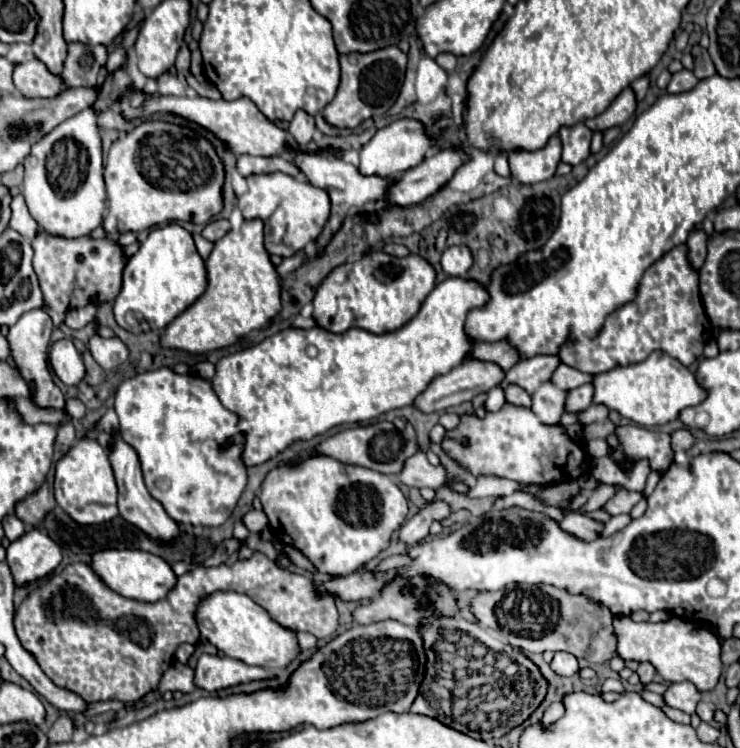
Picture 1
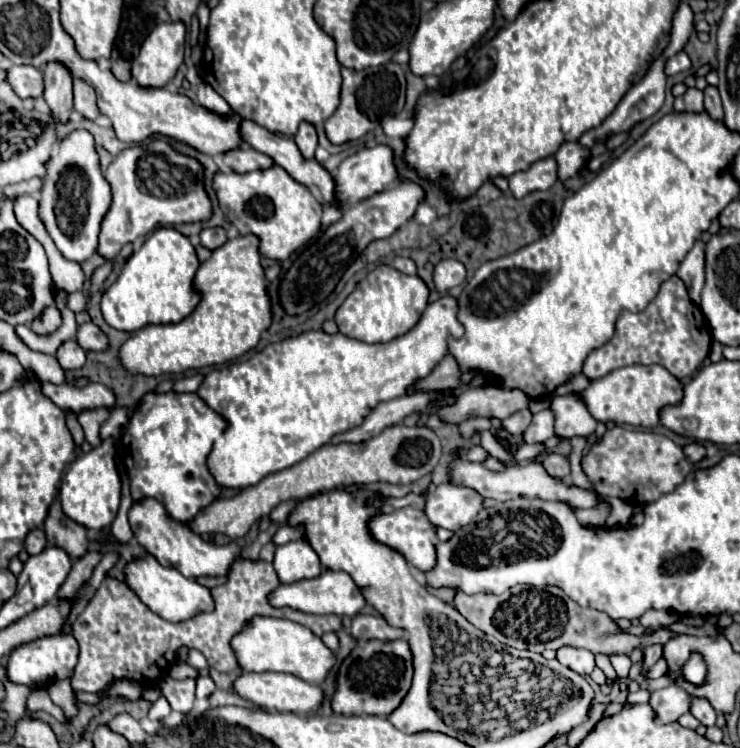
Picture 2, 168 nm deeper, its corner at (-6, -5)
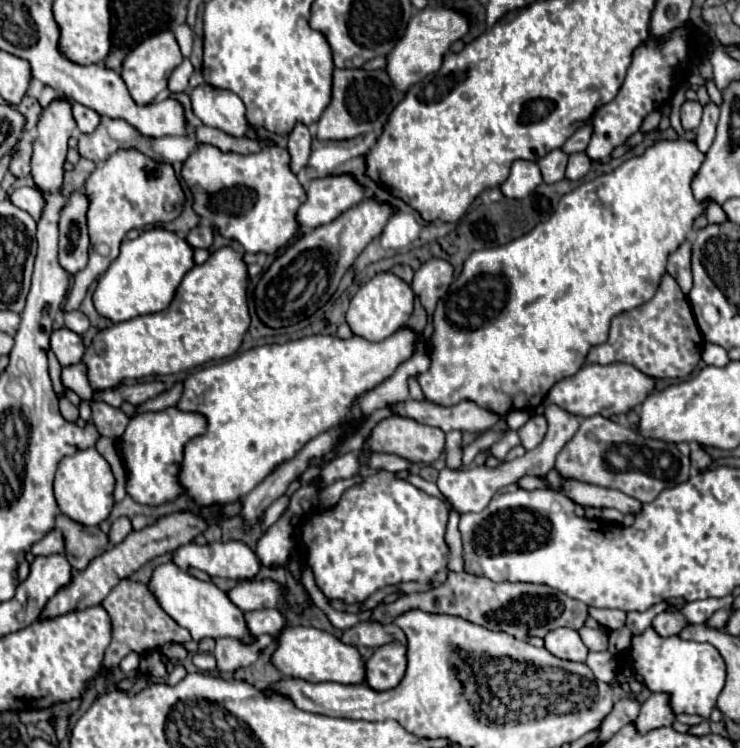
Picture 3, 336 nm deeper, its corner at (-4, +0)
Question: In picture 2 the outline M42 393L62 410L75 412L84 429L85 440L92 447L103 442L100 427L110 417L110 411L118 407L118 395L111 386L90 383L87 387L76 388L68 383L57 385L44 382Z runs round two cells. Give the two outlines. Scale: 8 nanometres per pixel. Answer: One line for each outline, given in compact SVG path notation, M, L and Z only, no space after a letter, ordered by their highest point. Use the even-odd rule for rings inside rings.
M44 382L42 393L62 410L74 411L76 415L99 408L112 411L118 407L118 395L111 386L100 383L90 383L87 387L76 388L68 383L57 385Z
M99 408L96 411L87 411L77 414L79 424L84 429L84 437L92 447L97 447L103 442L100 436L100 427L110 417L110 411L105 411L105 408Z

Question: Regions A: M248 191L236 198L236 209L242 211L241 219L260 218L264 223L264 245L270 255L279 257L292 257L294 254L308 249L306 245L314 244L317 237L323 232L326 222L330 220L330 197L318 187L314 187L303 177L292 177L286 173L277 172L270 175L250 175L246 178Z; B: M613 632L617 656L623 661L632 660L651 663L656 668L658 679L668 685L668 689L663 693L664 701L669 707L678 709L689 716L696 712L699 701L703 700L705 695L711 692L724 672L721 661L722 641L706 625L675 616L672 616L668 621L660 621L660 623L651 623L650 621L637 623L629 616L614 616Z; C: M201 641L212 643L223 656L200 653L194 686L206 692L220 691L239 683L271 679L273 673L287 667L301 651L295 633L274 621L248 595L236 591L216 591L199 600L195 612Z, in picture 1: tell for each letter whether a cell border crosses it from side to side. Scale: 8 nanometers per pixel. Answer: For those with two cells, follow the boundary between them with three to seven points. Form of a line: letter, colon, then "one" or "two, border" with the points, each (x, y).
A: one
B: two, border (668, 685), (671, 682), (689, 680), (704, 695)
C: two, border (224, 655), (236, 658), (247, 664), (267, 668), (272, 673)

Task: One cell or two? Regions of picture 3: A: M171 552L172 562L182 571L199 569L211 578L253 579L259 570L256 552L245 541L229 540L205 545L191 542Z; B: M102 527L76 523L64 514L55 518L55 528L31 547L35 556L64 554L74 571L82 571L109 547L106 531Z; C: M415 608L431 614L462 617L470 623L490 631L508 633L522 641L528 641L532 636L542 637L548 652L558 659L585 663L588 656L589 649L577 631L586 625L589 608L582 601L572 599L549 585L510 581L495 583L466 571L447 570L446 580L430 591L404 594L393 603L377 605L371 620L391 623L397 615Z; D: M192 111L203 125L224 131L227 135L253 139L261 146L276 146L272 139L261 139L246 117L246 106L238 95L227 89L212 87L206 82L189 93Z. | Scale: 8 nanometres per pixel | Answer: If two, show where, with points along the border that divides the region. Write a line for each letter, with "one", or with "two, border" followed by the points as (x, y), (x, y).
A: one
B: two, border (55, 528), (61, 532), (64, 540), (63, 553)
C: two, border (576, 631), (573, 628), (562, 626), (550, 630), (542, 637)
D: one

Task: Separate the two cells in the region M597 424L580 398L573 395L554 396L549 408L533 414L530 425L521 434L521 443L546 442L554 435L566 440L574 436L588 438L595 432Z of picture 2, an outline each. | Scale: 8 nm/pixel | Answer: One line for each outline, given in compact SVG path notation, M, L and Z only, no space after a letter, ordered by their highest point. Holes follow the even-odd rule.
M576 396L551 397L549 411L553 413L554 434L558 438L588 438L597 428L598 422L588 411L586 404Z
M544 408L537 414L533 414L530 425L521 434L521 443L536 444L536 442L546 442L554 435L553 413L549 411L549 408Z

